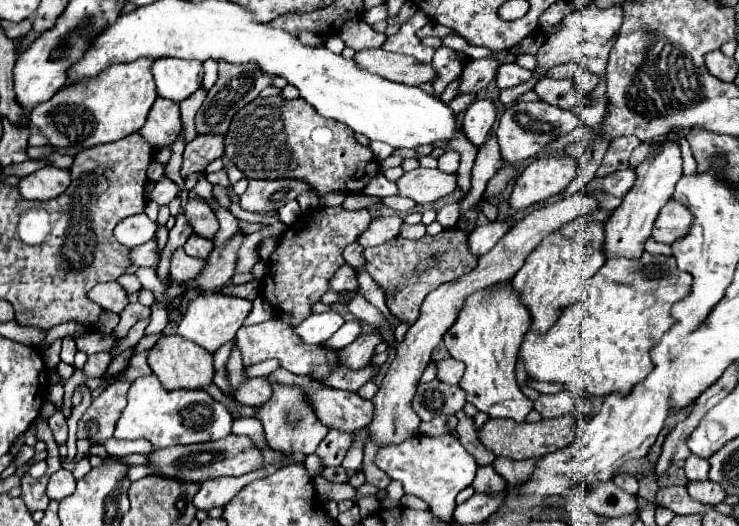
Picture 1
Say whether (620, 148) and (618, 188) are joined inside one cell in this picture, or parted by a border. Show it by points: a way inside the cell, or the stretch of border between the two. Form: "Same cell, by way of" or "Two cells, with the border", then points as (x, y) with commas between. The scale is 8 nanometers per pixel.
Two cells, with the border (596, 178), (607, 177), (607, 175), (612, 175), (617, 171), (630, 168)

